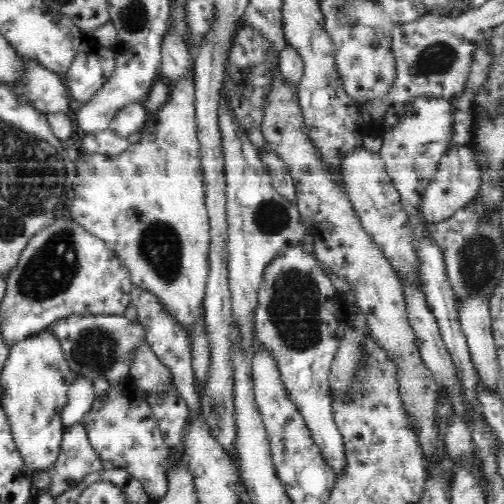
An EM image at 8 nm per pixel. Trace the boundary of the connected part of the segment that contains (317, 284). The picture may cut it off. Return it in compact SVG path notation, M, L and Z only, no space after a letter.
M298 245L282 248L263 272L258 307L254 310L253 346L272 351L288 397L298 407L326 465L338 480L346 474L347 448L333 419L329 389L329 372L339 343L338 321L334 316L336 294L330 277L322 271L314 254Z

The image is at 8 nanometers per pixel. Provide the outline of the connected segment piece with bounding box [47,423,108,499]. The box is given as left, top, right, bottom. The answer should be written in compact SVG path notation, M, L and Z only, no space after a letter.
M82 423L65 428L61 443L61 454L53 468L47 474L51 484L48 493L53 499L70 491L76 483L80 483L90 472L102 472L108 465L98 457L90 445L87 430Z

